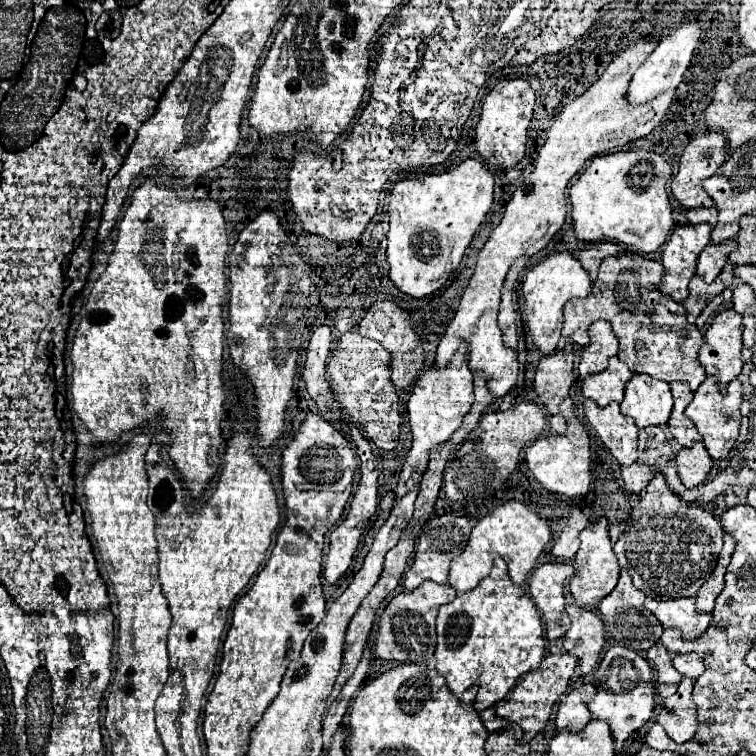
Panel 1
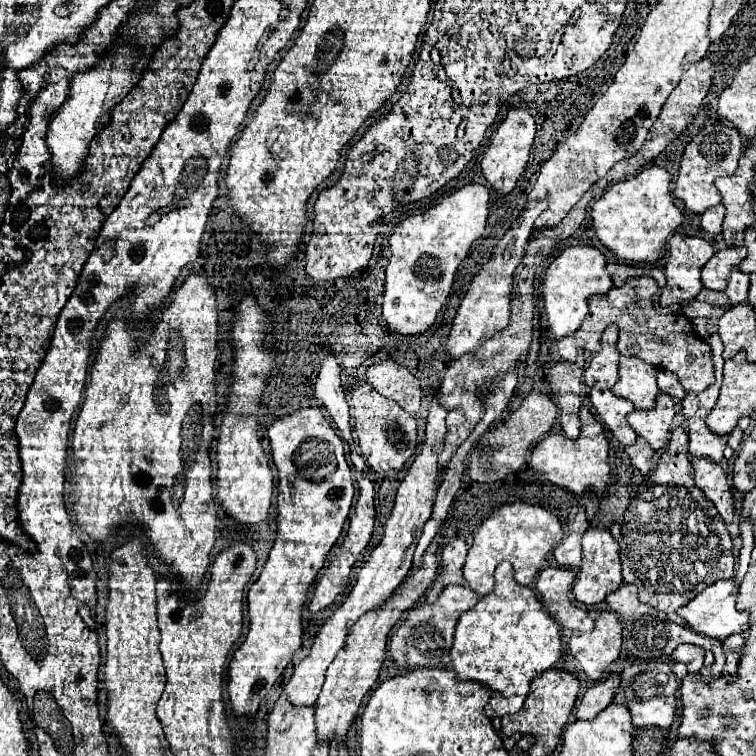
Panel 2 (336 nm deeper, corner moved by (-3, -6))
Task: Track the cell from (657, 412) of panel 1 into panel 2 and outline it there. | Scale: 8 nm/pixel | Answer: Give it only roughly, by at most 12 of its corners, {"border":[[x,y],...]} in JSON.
{"border":[[667,394],[651,410],[633,410],[627,422],[653,450],[667,446],[675,416]]}

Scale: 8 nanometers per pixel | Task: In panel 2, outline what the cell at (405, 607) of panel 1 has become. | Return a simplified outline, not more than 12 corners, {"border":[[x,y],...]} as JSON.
{"border":[[447,586],[389,640],[401,668],[449,668],[459,614],[479,596]]}

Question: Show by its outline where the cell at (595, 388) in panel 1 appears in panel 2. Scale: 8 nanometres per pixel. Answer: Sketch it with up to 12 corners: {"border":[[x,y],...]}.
{"border":[[621,356],[613,392],[635,408],[653,408],[661,394],[657,368]]}

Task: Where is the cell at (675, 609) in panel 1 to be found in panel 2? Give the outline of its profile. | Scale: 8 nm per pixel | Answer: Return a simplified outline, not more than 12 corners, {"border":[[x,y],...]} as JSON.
{"border":[[735,578],[717,580],[677,614],[693,632],[723,640],[749,630],[735,608]]}

